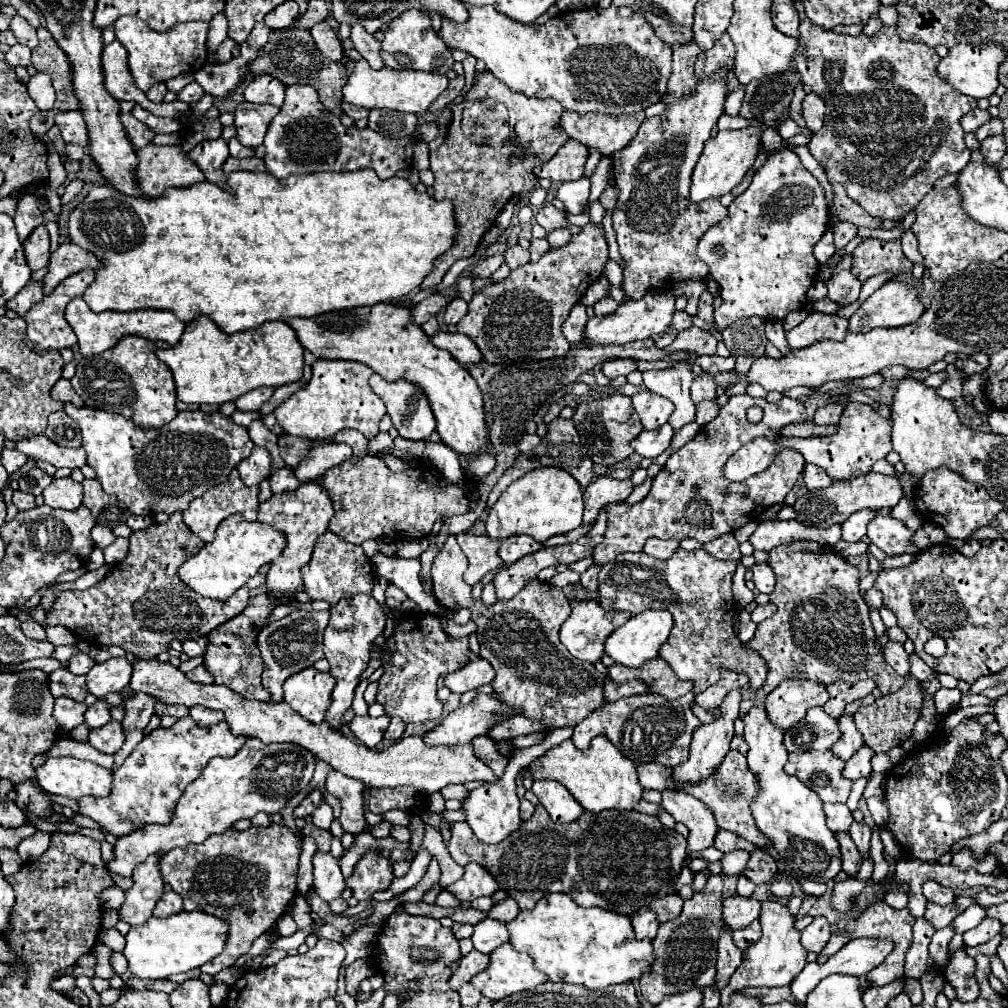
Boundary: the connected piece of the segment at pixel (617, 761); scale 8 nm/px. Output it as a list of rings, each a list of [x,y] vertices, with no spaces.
[[[605,736],[593,738],[587,750],[579,750],[571,740],[561,742],[559,746],[547,750],[543,756],[535,758],[529,768],[533,782],[537,780],[555,780],[561,782],[571,796],[589,812],[601,812],[607,808],[631,810],[635,802],[641,800],[643,788],[639,786],[635,764],[625,758]]]

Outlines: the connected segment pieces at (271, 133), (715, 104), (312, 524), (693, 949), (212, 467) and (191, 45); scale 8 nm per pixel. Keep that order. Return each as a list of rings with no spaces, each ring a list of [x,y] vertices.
[[[291,84],[285,90],[285,102],[279,114],[271,120],[265,136],[265,166],[275,178],[287,178],[289,174],[309,174],[309,172],[345,172],[371,168],[381,180],[395,176],[399,170],[411,166],[415,136],[405,136],[399,140],[385,138],[369,128],[345,128],[337,116],[331,116],[313,86]]]
[[[721,68],[711,78],[701,80],[695,88],[695,94],[689,98],[675,100],[671,96],[663,96],[663,100],[669,106],[667,112],[661,116],[647,118],[635,134],[633,142],[629,142],[625,150],[613,154],[613,180],[615,188],[619,190],[617,206],[613,210],[613,228],[617,234],[617,244],[623,262],[621,288],[625,298],[637,300],[643,298],[649,290],[669,290],[679,280],[707,280],[709,276],[709,268],[697,258],[697,242],[707,232],[707,228],[715,226],[727,216],[727,208],[721,206],[717,198],[693,204],[689,200],[689,184],[691,172],[701,156],[703,144],[709,140],[717,118],[723,114],[725,92],[725,68]]]
[[[315,482],[301,484],[297,490],[293,490],[289,494],[275,494],[259,506],[257,520],[281,530],[287,538],[287,546],[281,552],[281,556],[269,564],[267,582],[265,582],[269,596],[275,596],[275,598],[293,596],[297,590],[303,588],[303,580],[301,580],[299,570],[311,560],[313,546],[315,546],[317,538],[327,530],[331,516],[333,516],[333,504],[331,504],[325,488]]]
[[[709,876],[707,886],[693,894],[691,900],[685,900],[679,918],[665,922],[659,926],[659,932],[653,940],[655,960],[649,972],[639,978],[639,990],[645,1002],[657,1004],[669,994],[691,990],[699,972],[707,970],[717,960],[717,938],[721,926],[725,926],[721,918],[721,890],[723,880],[721,876]]]
[[[67,402],[63,410],[79,424],[85,450],[61,448],[45,434],[19,440],[15,448],[27,458],[51,462],[55,468],[81,468],[87,452],[87,464],[97,472],[97,480],[103,490],[117,496],[131,510],[131,514],[139,516],[185,510],[193,498],[205,494],[213,488],[213,484],[217,486],[227,482],[231,470],[247,458],[255,446],[247,428],[235,424],[221,412],[179,412],[177,418],[163,428],[139,428],[129,418],[105,410],[87,406],[77,408],[71,402]]]
[[[121,16],[115,24],[115,36],[125,46],[129,58],[129,72],[135,80],[135,86],[147,92],[153,84],[175,78],[183,72],[197,72],[207,62],[205,38],[209,30],[209,22],[181,22],[167,32],[151,30],[143,20],[133,16]]]

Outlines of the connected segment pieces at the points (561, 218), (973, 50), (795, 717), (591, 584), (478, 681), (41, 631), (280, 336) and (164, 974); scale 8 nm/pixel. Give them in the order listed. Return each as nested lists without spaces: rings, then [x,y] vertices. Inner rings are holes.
[[[547,202],[547,204],[541,208],[541,212],[535,216],[535,220],[537,220],[537,224],[541,224],[547,232],[551,232],[553,228],[567,226],[567,222],[565,222],[565,212],[557,210],[551,202]]]
[[[957,44],[953,46],[945,58],[941,58],[937,66],[937,74],[953,86],[953,90],[971,96],[971,98],[989,98],[999,82],[997,82],[997,68],[1005,60],[1005,50],[1001,46],[993,44],[983,44],[983,46],[971,46],[971,44]]]
[[[787,680],[765,698],[765,710],[773,724],[781,730],[789,730],[805,718],[809,708],[823,706],[827,700],[829,694],[823,684],[811,680]]]
[[[591,566],[587,572],[583,572],[581,574],[581,584],[583,584],[583,588],[587,590],[587,592],[591,592],[591,594],[595,594],[597,592],[597,572],[599,572],[599,568],[601,566]]]
[[[479,658],[479,660],[467,662],[457,672],[447,674],[445,676],[445,686],[451,692],[463,694],[467,690],[473,690],[473,688],[479,688],[483,684],[489,684],[493,678],[495,678],[495,670],[491,668],[491,664],[487,660],[483,660],[483,658]]]
[[[33,620],[23,622],[23,624],[21,624],[21,630],[23,630],[23,634],[25,634],[25,636],[29,636],[29,638],[33,638],[33,640],[45,640],[45,638],[47,638],[45,628],[43,628],[41,624],[33,622]]]
[[[197,318],[187,324],[181,340],[165,350],[155,350],[175,378],[177,398],[185,404],[223,404],[261,388],[283,386],[303,376],[303,346],[295,330],[283,320],[265,322],[257,330],[225,334],[211,318]]]
[[[179,912],[167,918],[151,916],[149,922],[141,926],[131,926],[125,936],[123,954],[129,964],[127,968],[133,976],[143,980],[169,978],[173,974],[199,968],[223,952],[227,930],[227,922],[221,922],[219,918],[205,912]]]

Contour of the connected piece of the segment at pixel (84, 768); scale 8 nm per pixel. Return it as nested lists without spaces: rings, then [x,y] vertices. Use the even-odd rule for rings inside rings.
[[[73,756],[47,758],[37,770],[37,782],[43,790],[67,798],[81,796],[107,796],[111,792],[113,774],[95,762],[79,760]]]

